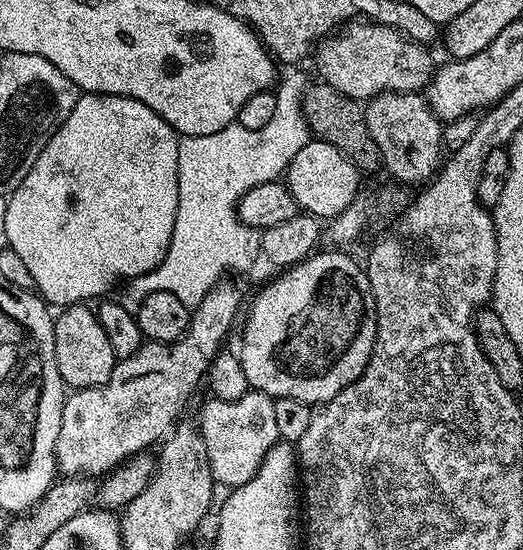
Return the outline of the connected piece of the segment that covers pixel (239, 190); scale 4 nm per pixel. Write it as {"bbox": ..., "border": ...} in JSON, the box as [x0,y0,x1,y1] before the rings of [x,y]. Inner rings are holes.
{"bbox":[123,69,310,312],"border":[[[288,69],[283,72],[274,94],[274,117],[262,129],[246,129],[241,123],[232,123],[229,127],[218,129],[218,133],[209,135],[186,135],[178,145],[178,213],[174,217],[174,233],[170,241],[170,249],[166,249],[166,257],[148,275],[139,275],[131,280],[124,291],[123,305],[127,311],[135,312],[140,302],[150,293],[165,291],[174,293],[178,301],[182,301],[189,309],[194,309],[210,293],[216,283],[225,278],[227,271],[244,271],[260,255],[260,235],[251,227],[244,226],[236,216],[236,206],[240,198],[254,185],[277,182],[287,172],[290,161],[298,154],[298,149],[306,145],[310,132],[306,125],[306,117],[302,109],[304,94],[310,86],[300,69]]]}

